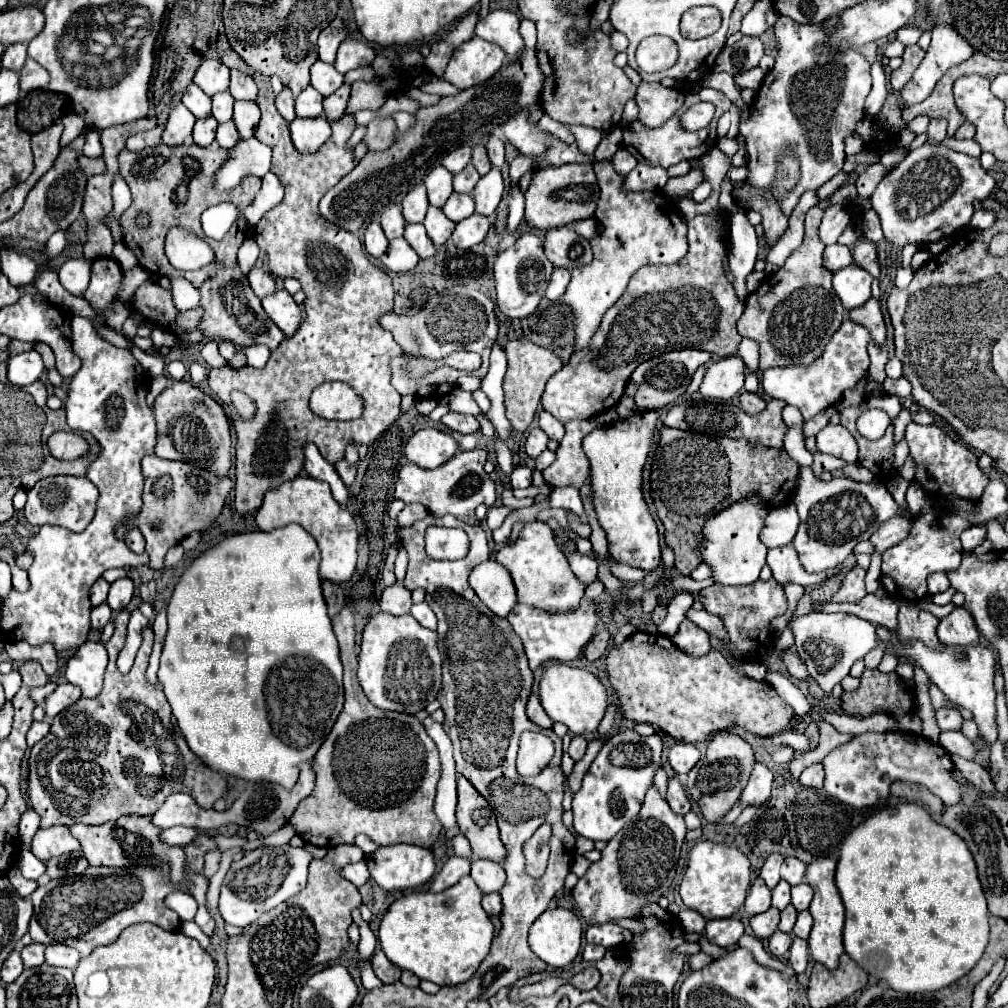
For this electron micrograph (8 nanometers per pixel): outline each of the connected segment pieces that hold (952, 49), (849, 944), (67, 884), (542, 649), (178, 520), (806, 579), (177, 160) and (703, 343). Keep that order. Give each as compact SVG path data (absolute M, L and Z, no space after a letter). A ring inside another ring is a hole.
M937 24L933 28L933 40L931 46L915 70L909 84L899 92L903 106L913 106L921 100L925 100L935 84L941 80L941 76L955 64L967 60L973 54L971 44L951 28L951 24Z
M901 802L893 808L883 808L879 812L875 812L873 816L869 816L867 820L863 820L857 828L851 830L851 834L845 836L845 840L841 842L841 850L839 850L839 862L837 862L837 888L841 894L841 900L845 904L845 930L843 930L843 942L845 942L845 952L871 976L885 980L893 990L897 992L905 992L905 994L917 994L917 992L935 992L941 990L953 982L957 982L959 978L963 978L981 958L987 942L989 942L989 924L987 924L987 902L985 902L985 894L981 890L979 878L977 878L977 870L975 870L975 860L967 848L967 844L963 844L963 840L959 836L955 836L955 832L951 832L947 826L937 824L931 820L929 812L919 806L919 804L911 804L911 802Z
M89 866L79 876L69 876L63 880L49 880L39 886L33 894L33 918L29 924L29 934L33 942L39 944L67 944L77 948L81 956L89 956L97 946L111 944L117 936L133 924L151 922L163 930L177 930L179 916L171 912L163 900L173 890L183 890L181 886L167 886L163 876L169 868L163 866L131 866L131 868L93 868Z
M581 600L579 608L571 614L549 614L539 608L531 608L525 604L515 604L511 614L507 616L511 622L513 630L523 642L525 654L529 658L531 670L537 670L541 664L559 660L559 662L569 662L577 658L583 650L583 646L593 638L595 626L601 622L597 614L597 600Z
M155 454L143 458L143 476L145 476L145 492L143 492L143 508L131 520L133 526L141 530L147 540L147 554L151 558L149 566L153 570L163 570L163 556L169 548L181 544L195 530L207 528L223 510L225 498L229 496L233 482L229 476L215 476L213 472L199 470L187 462L171 462L157 458Z
M779 546L779 548L771 548L767 552L767 564L773 570L773 578L779 584L801 584L801 586L817 586L821 582L825 582L827 578L838 575L842 566L838 565L834 568L828 569L827 572L817 572L817 574L809 574L801 562L799 556L795 552L795 548L789 546Z
M159 144L153 148L143 148L141 152L131 152L127 148L119 152L119 172L133 194L133 204L121 216L123 242L137 256L141 268L149 270L151 274L157 274L157 268L159 268L159 274L163 276L183 276L193 286L201 286L213 274L213 266L203 266L195 272L175 270L163 252L163 242L167 232L173 226L189 228L189 224L193 224L191 230L199 234L201 226L199 228L195 226L201 224L199 218L203 210L207 210L209 206L215 206L219 202L231 202L239 210L243 210L255 200L257 192L261 190L261 180L255 176L243 178L243 182L235 190L231 190L231 194L217 194L211 188L211 176L225 158L227 158L227 150L203 148L197 144L181 144L181 146ZM139 214L147 216L147 226L137 224Z
M725 210L701 214L689 220L687 226L687 256L671 266L639 268L629 280L625 294L603 316L589 346L573 352L571 360L549 378L541 406L561 424L587 420L613 408L621 400L631 372L641 362L663 352L695 348L721 358L737 354L741 342L737 322L743 306L723 268L723 260L727 258L729 214Z

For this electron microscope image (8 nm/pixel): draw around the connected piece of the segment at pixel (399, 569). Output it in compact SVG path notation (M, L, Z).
M398 541L393 544L398 549L398 556L395 561L394 573L398 582L403 582L406 577L406 570L408 565L408 554L403 545Z

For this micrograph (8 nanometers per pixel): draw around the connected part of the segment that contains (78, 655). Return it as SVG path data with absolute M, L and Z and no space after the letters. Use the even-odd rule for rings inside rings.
M85 642L67 662L65 677L79 686L85 698L95 698L103 686L107 650L101 642Z

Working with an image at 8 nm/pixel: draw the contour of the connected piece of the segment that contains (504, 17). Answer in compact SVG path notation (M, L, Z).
M493 10L475 26L475 34L507 52L507 62L515 60L525 48L519 34L519 16L509 10Z

